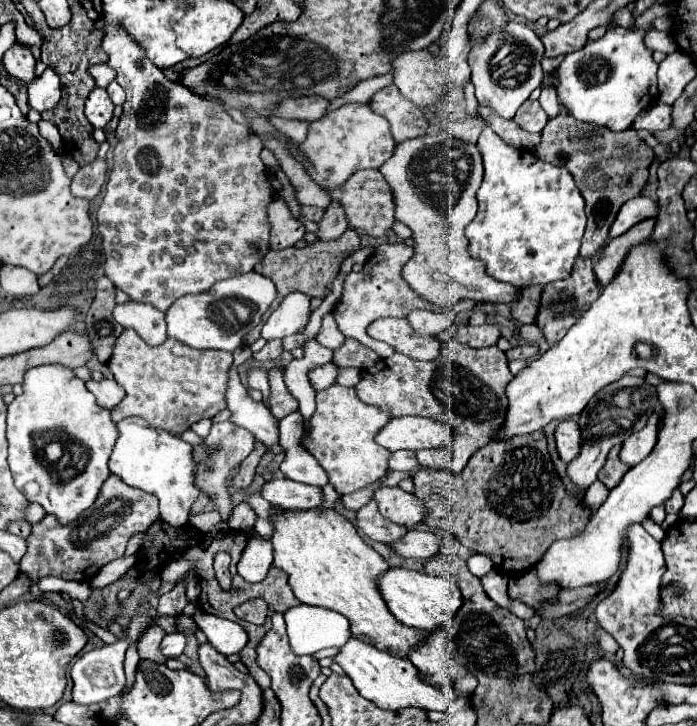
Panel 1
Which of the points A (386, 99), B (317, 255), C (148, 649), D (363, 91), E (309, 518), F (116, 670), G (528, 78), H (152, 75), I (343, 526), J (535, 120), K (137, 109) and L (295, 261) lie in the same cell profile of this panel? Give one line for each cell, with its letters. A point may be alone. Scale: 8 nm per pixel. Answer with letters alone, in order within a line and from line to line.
A
B L
C
D
E I
F
G
H K
J

